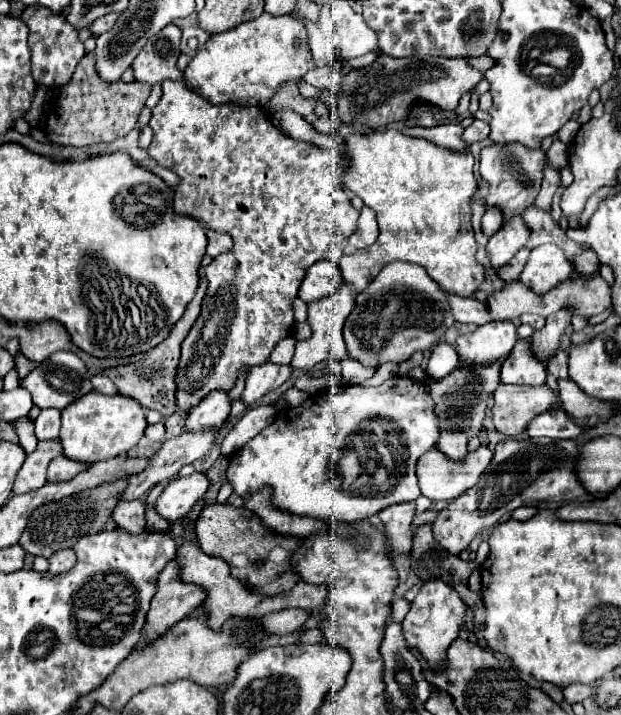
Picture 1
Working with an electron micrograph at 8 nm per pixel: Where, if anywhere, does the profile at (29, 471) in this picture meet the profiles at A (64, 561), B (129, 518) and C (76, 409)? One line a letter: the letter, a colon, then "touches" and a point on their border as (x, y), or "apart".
A: apart
B: apart
C: touches (61, 445)

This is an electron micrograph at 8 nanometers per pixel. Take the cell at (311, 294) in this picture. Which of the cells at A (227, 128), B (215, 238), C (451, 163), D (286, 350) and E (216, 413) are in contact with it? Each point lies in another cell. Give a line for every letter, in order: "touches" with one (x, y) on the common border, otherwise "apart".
A: touches (305, 273)
B: apart
C: touches (340, 271)
D: apart
E: apart

